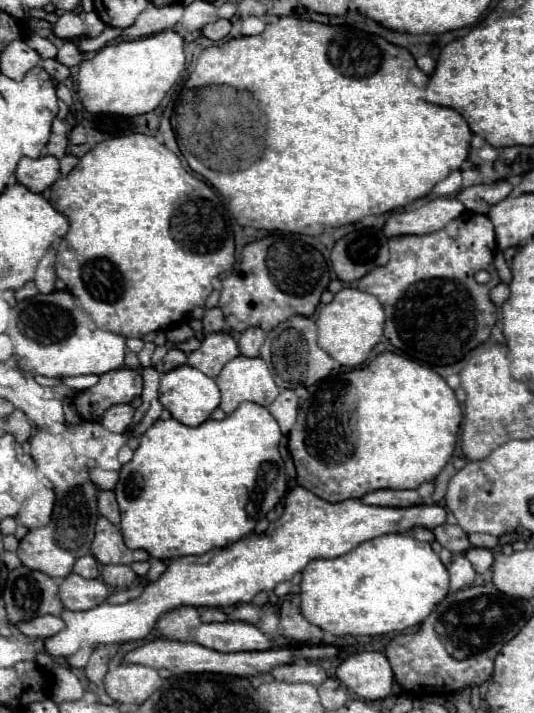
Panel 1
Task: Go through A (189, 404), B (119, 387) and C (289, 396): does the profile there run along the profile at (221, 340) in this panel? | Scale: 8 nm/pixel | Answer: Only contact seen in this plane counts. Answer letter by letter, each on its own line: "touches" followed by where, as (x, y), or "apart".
A: touches (201, 371)
B: apart
C: apart

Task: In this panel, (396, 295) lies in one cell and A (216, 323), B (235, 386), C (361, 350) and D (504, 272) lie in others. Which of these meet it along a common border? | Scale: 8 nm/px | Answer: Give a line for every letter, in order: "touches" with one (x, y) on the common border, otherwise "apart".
A: apart
B: apart
C: touches (379, 302)
D: touches (493, 260)

